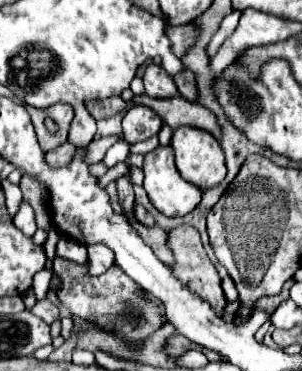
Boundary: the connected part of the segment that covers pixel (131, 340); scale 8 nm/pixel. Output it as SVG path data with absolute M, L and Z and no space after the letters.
M56 257L52 263L56 275L62 281L60 287L56 289L58 301L72 313L72 317L80 317L98 327L100 331L114 335L126 347L142 349L144 341L166 323L156 301L150 301L142 291L142 287L138 287L138 283L134 283L128 275L124 275L124 271L118 265L112 265L100 277L90 277L88 263L78 265L62 257Z

